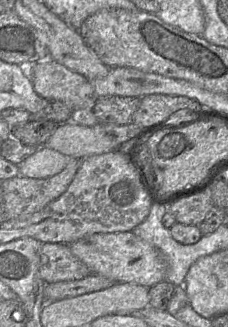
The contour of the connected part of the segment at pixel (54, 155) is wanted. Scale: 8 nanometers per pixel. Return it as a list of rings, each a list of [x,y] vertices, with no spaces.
[[[45,146],[40,147],[33,155],[17,164],[19,176],[33,179],[50,178],[60,173],[69,159],[58,151]]]

